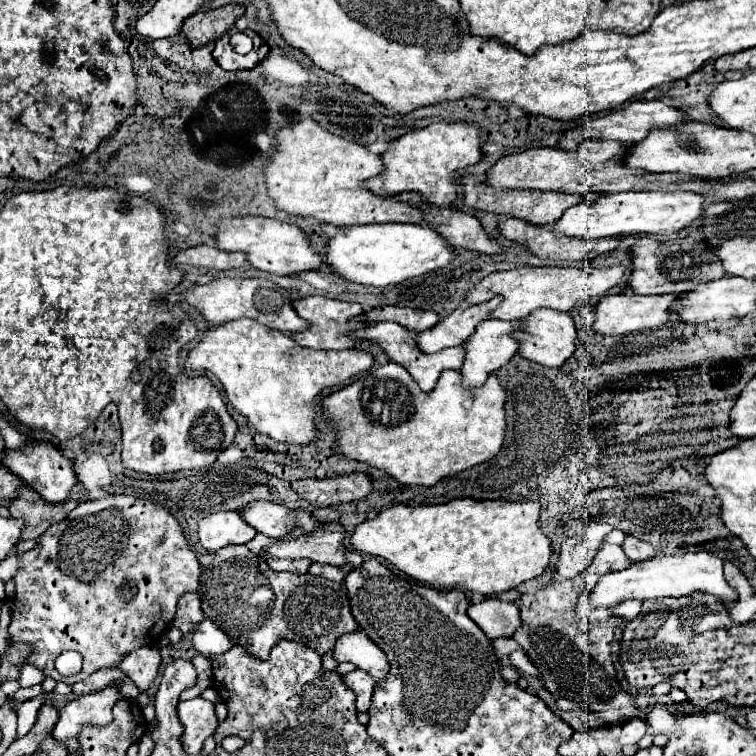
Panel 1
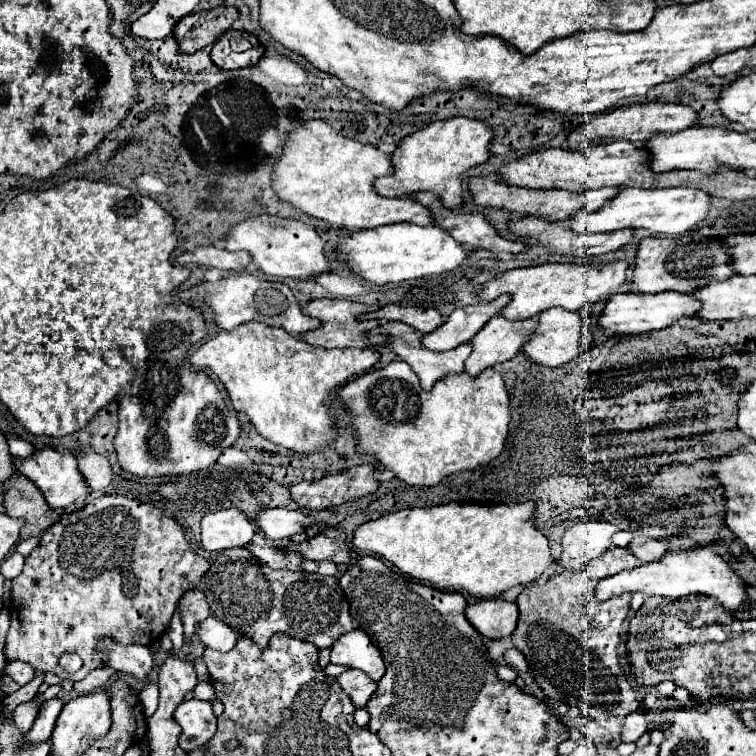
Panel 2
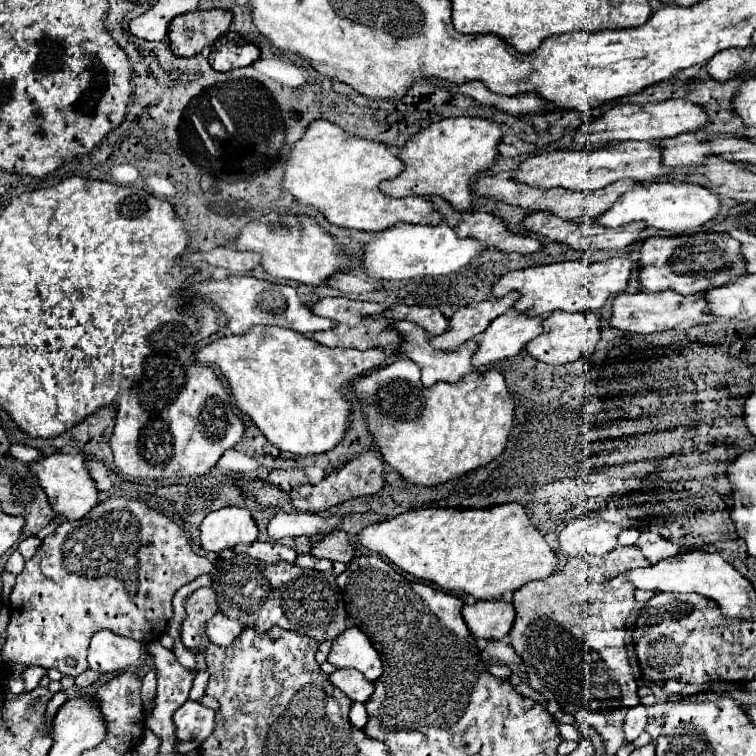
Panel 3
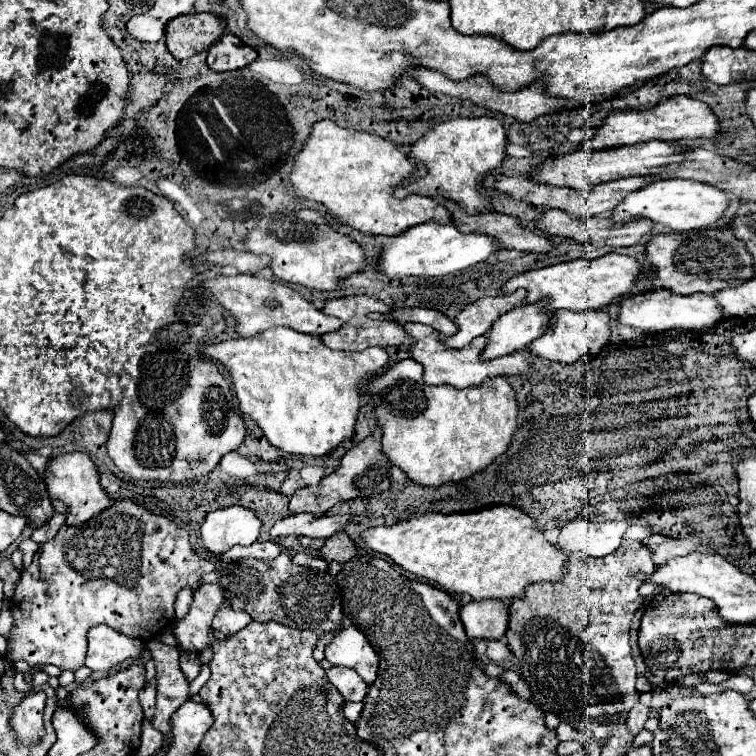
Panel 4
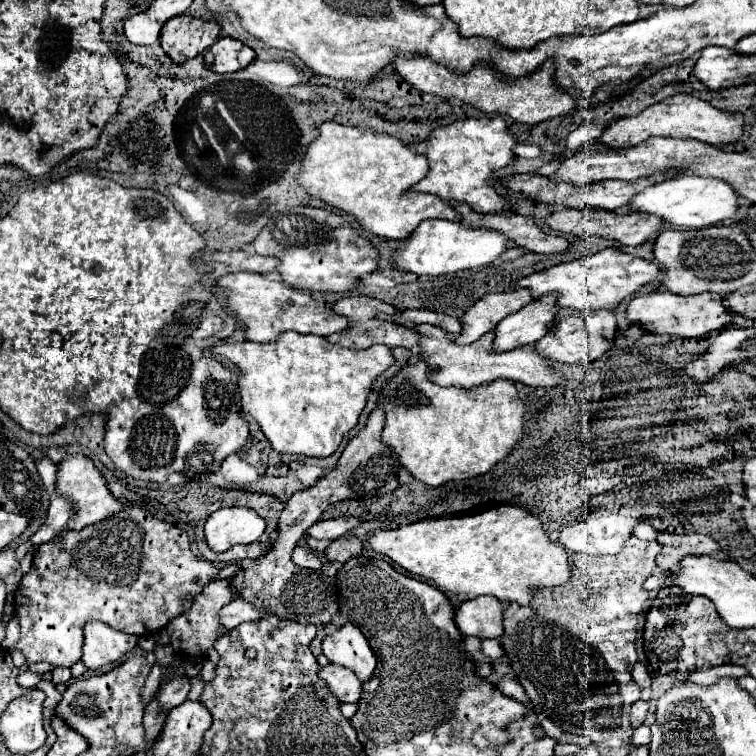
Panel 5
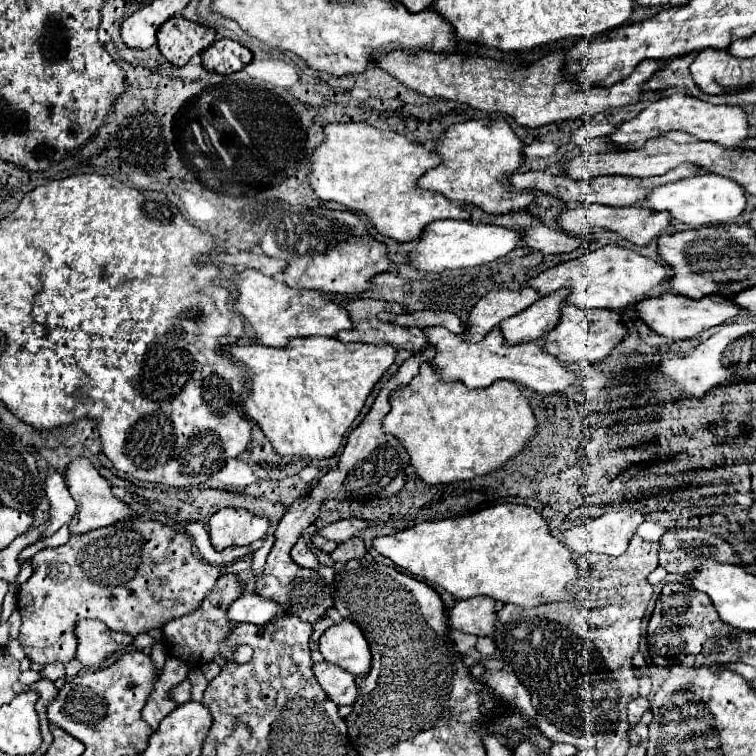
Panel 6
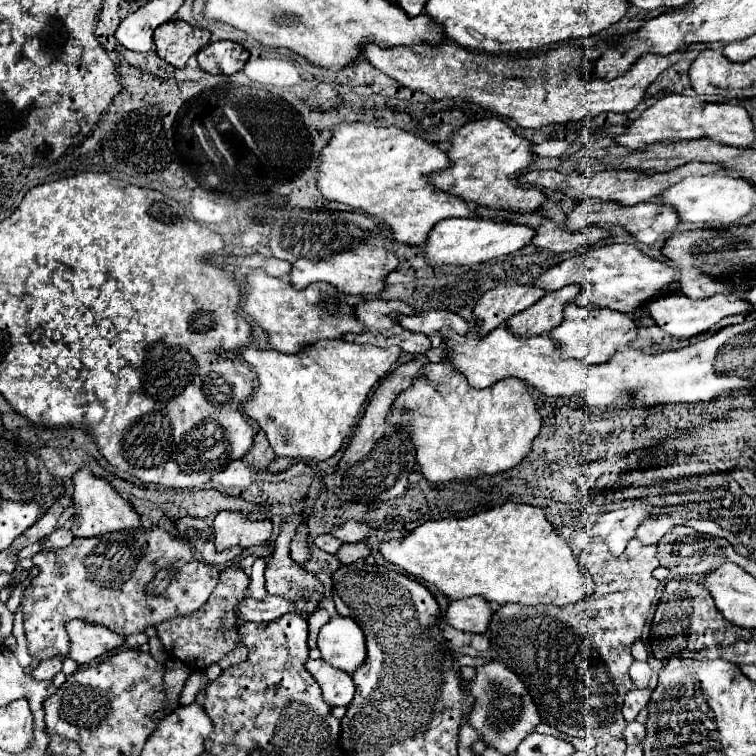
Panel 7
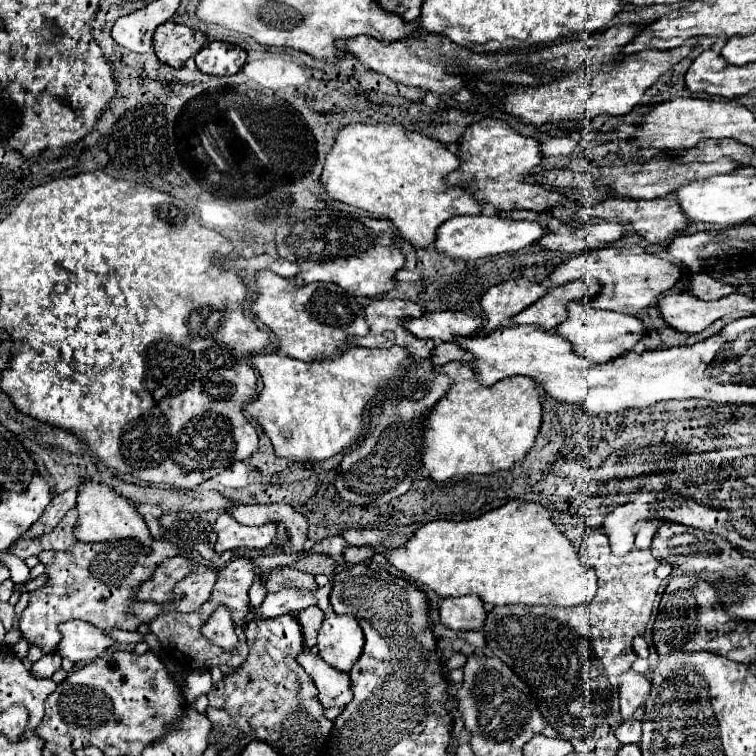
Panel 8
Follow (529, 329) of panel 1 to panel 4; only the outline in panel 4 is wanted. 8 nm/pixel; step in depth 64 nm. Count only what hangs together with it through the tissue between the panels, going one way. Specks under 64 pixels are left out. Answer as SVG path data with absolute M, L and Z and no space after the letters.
M556 310L548 322L548 330L544 332L544 336L530 342L528 350L534 356L546 358L550 362L572 364L582 356L596 356L600 348L608 342L608 336L610 336L610 316L606 310L584 310L584 312Z

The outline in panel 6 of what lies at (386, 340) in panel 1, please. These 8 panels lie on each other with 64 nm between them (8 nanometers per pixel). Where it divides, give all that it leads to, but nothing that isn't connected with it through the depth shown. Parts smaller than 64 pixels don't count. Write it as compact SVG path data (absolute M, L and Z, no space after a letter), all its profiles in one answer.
M442 326L424 328L424 334L428 338L428 344L436 348L436 356L432 358L430 364L432 368L440 370L440 380L444 382L464 382L468 388L484 388L504 378L504 380L524 384L536 392L554 394L554 392L562 392L564 388L576 384L578 380L578 374L570 372L556 356L550 356L542 350L544 346L542 338L534 342L526 342L526 344L506 346L502 332L498 328L488 332L488 336L484 336L484 340L476 344L466 342L462 336L456 336Z

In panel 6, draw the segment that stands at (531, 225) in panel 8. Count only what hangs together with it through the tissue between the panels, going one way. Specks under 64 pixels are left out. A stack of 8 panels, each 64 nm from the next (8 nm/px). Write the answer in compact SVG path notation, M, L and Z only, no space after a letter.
M434 220L424 228L420 242L416 242L410 264L422 272L442 272L456 268L472 268L488 264L500 256L506 256L510 250L522 244L522 236L508 228L498 228L492 224L472 224L460 220Z

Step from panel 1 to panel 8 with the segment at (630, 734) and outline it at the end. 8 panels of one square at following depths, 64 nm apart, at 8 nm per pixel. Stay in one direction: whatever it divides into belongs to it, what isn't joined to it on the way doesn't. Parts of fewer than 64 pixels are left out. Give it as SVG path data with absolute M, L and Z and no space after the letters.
M632 670L620 676L620 708L622 708L622 718L628 720L632 718L634 710L644 706L646 698L650 694L650 682Z

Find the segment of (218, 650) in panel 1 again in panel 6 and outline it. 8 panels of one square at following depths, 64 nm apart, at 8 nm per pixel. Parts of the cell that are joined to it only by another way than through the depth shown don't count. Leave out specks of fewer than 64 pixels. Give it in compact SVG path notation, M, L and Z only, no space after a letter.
M242 594L228 608L228 620L232 624L240 624L240 622L266 624L278 614L280 614L280 606L276 602L264 600L264 598L256 596L256 594Z

